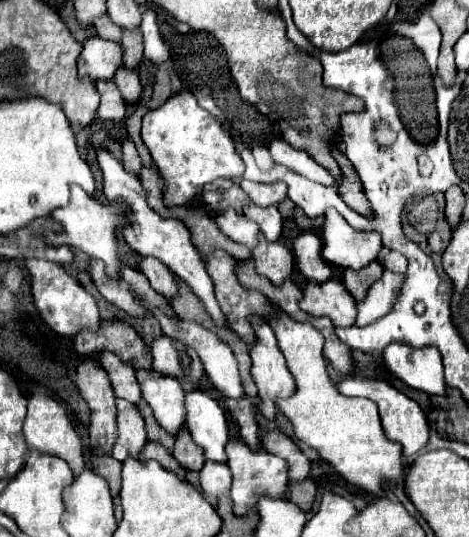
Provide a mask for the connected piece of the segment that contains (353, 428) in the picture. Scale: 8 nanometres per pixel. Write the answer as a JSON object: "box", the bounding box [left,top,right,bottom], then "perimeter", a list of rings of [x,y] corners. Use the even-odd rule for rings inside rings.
{"box":[270,311,406,497],"perimeter":[[[284,311],[272,317],[270,327],[276,333],[280,351],[286,357],[288,371],[296,381],[296,393],[290,399],[276,399],[276,407],[290,419],[296,437],[318,451],[350,485],[376,497],[386,495],[388,483],[398,483],[406,475],[400,443],[392,443],[380,425],[376,403],[362,397],[346,397],[330,381],[326,359],[322,355],[324,337],[308,323],[290,319]]]}

